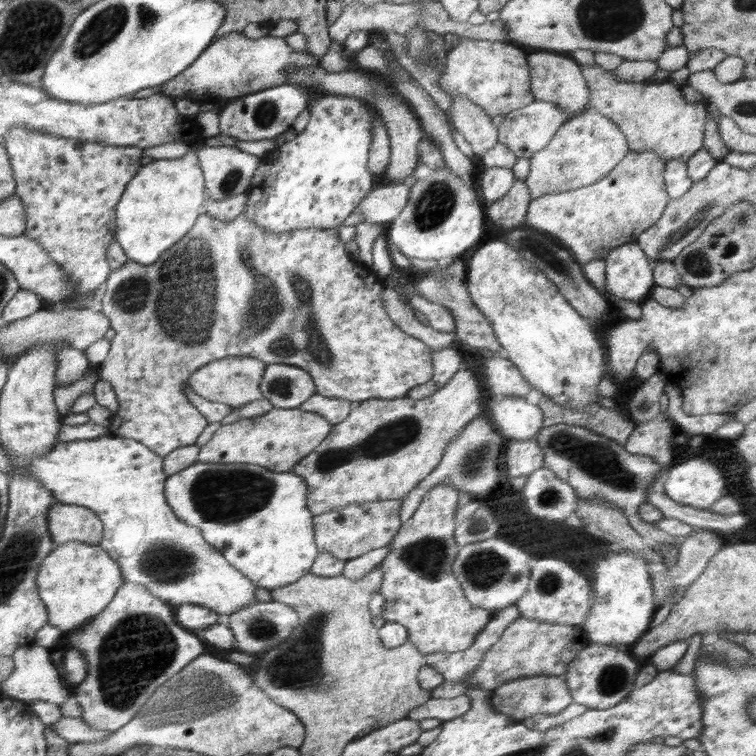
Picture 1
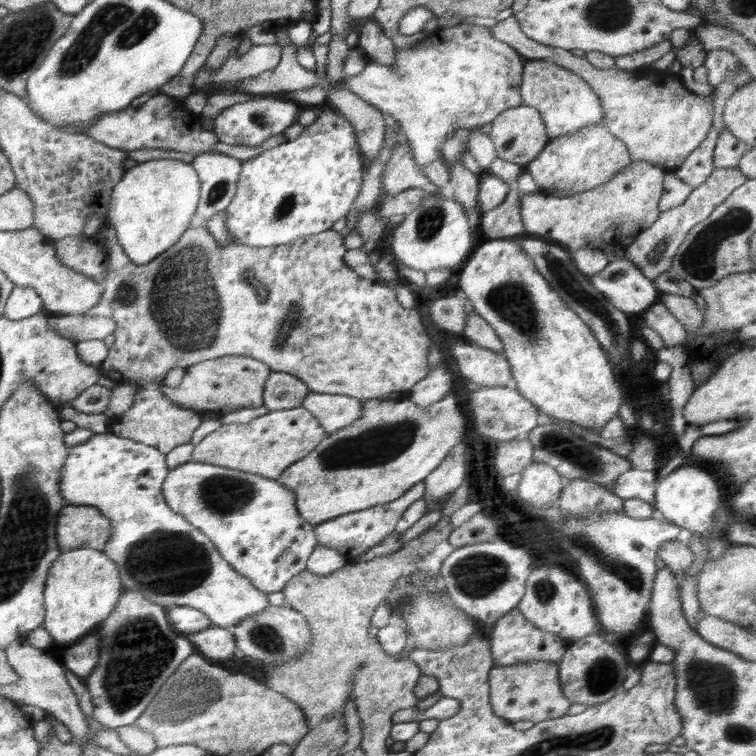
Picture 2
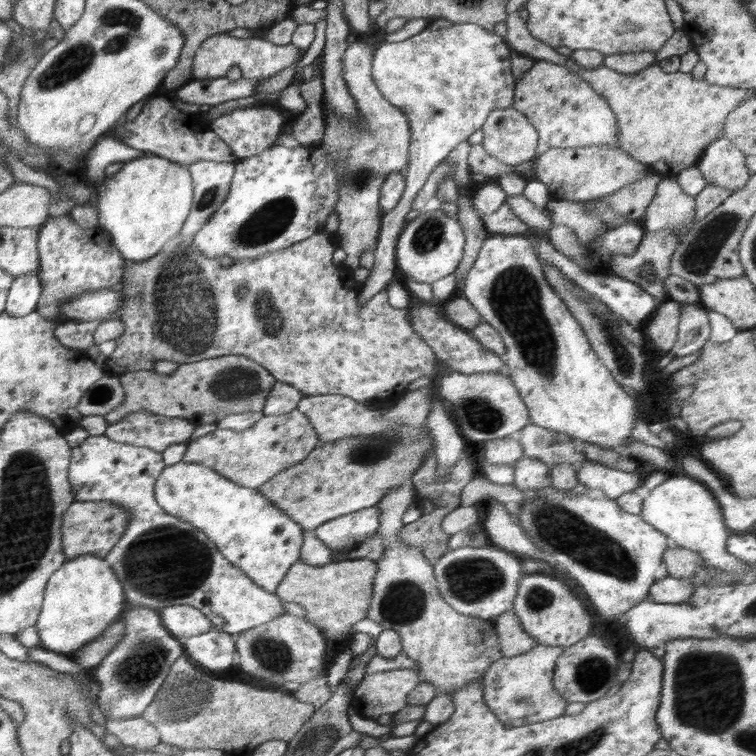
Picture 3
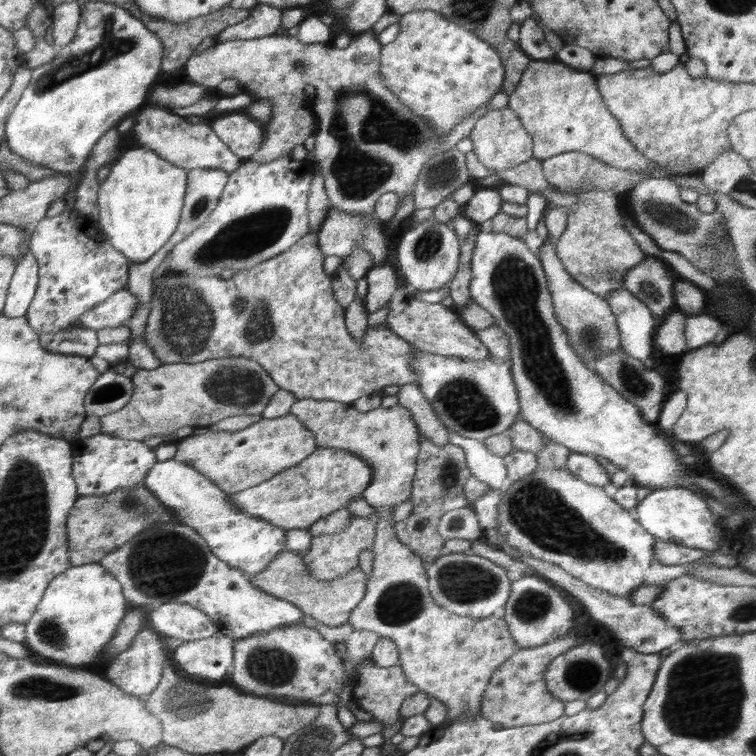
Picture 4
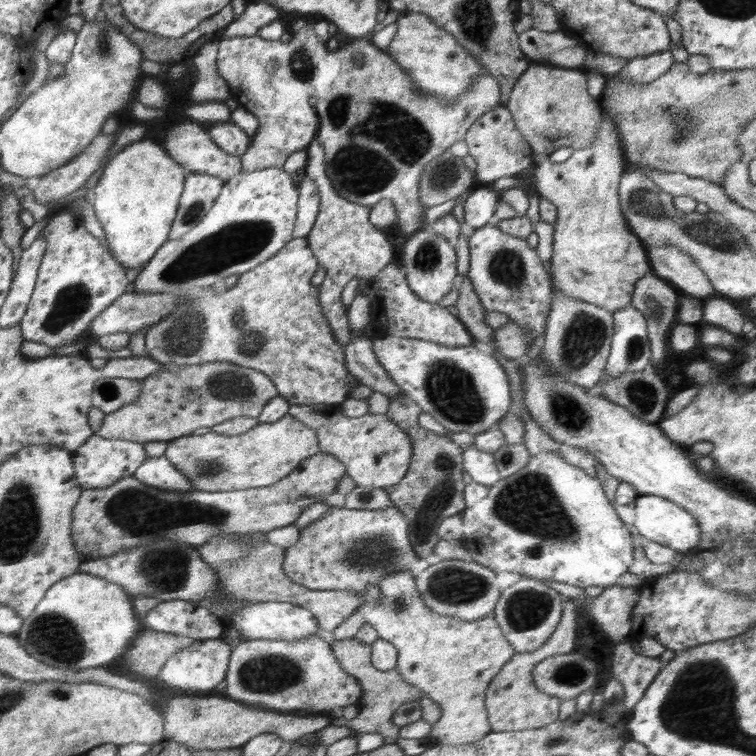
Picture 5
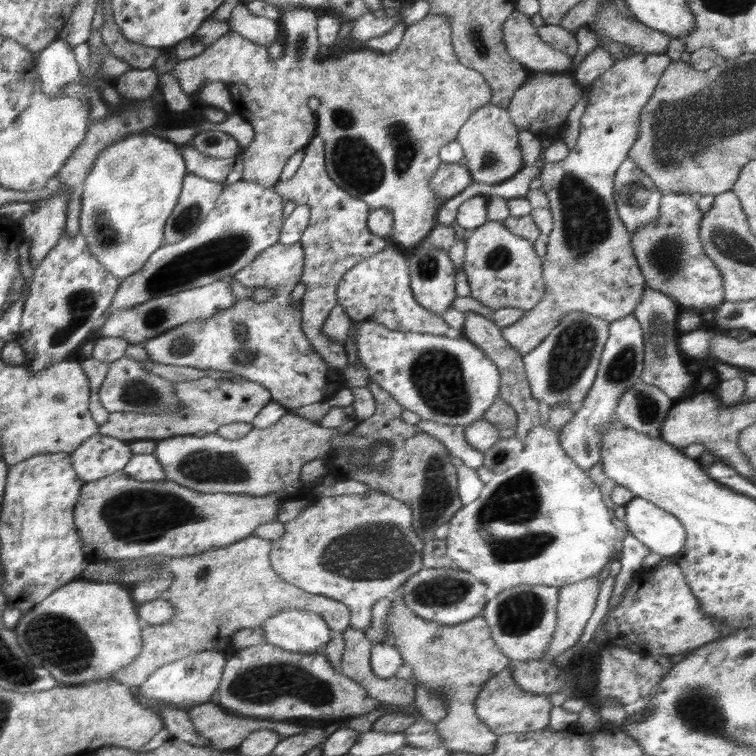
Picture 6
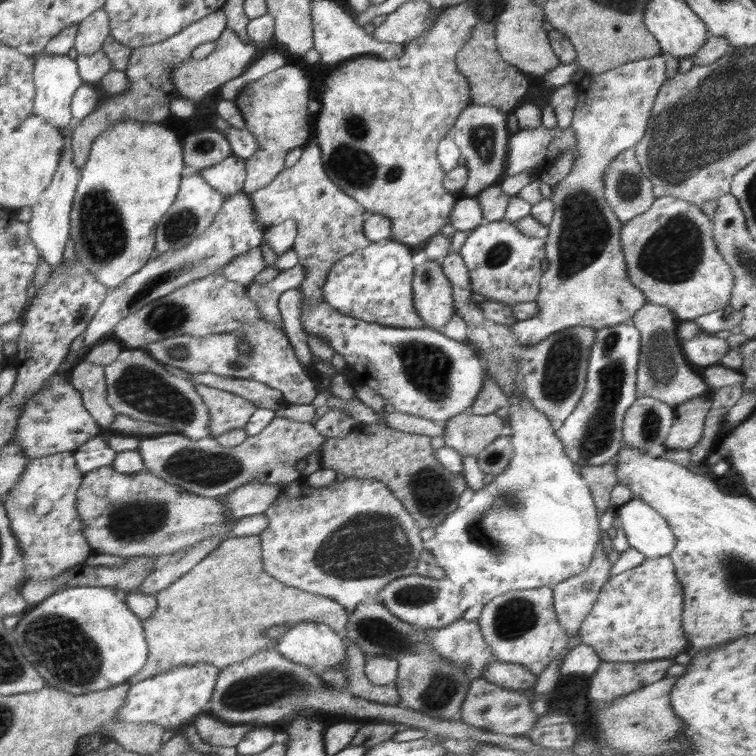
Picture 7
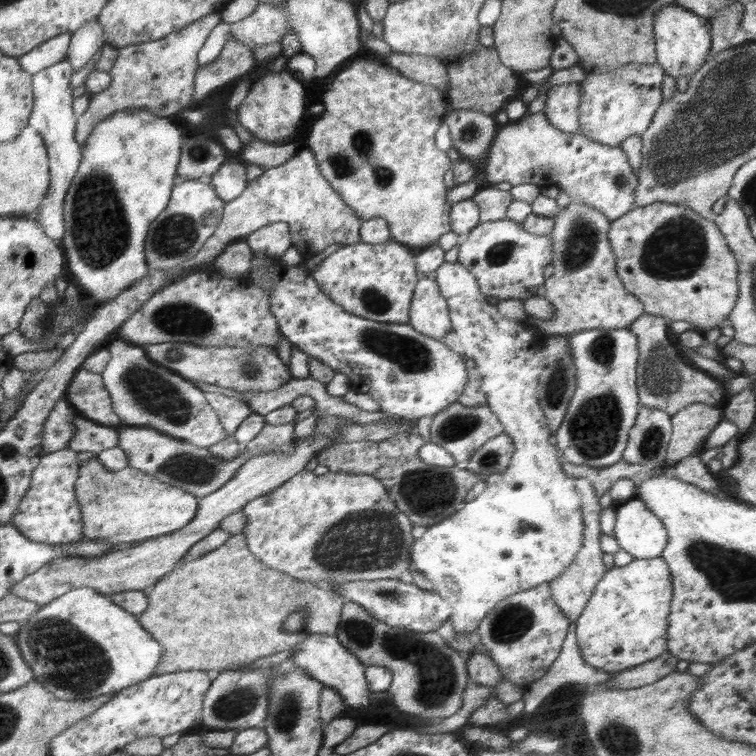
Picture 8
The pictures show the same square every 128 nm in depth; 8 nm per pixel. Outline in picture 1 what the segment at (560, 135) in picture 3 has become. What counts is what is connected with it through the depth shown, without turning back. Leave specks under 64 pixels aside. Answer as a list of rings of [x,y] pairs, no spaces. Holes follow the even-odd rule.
[[[534,51],[528,53],[527,62],[529,65],[531,93],[535,99],[558,104],[565,110],[569,118],[582,114],[590,107],[590,91],[581,72],[580,64],[570,58],[567,52]]]

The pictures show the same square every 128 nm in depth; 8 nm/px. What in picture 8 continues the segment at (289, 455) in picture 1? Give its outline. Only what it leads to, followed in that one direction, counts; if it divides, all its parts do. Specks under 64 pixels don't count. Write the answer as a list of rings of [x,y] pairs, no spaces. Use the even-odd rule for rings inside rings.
[[[283,422],[280,425],[267,423],[265,428],[252,441],[241,447],[238,457],[230,461],[214,457],[206,446],[196,446],[187,441],[172,438],[150,427],[119,425],[117,427],[117,446],[128,455],[131,468],[150,474],[160,482],[185,490],[199,499],[221,489],[222,485],[225,485],[230,478],[234,477],[234,474],[238,474],[238,470],[252,456],[276,454],[276,452],[278,454],[280,452],[282,454],[294,454],[293,443],[298,440],[294,438],[295,427],[294,424],[288,422]]]

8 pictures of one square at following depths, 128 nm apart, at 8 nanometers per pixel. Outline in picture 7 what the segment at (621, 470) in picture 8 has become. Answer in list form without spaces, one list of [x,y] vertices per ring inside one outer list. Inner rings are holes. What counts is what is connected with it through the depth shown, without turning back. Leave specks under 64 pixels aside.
[[[614,463],[584,466],[578,472],[592,493],[598,512],[604,513],[608,508],[612,489],[618,483],[617,476],[614,475]]]

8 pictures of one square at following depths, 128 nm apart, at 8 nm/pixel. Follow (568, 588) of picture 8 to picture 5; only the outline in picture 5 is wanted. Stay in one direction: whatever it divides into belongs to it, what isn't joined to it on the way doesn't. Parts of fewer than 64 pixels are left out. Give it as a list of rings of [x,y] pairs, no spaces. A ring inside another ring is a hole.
[[[568,598],[560,622],[548,640],[534,652],[515,653],[490,681],[485,692],[485,709],[491,732],[512,732],[513,730],[538,728],[559,718],[561,699],[540,692],[532,680],[532,670],[542,659],[574,650],[576,625],[576,604]]]

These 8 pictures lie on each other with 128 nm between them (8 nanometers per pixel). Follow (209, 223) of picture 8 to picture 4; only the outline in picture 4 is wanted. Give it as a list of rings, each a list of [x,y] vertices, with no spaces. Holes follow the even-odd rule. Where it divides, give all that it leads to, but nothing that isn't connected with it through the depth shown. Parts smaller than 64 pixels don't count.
[[[196,168],[194,170],[187,171],[187,188],[184,197],[183,209],[181,217],[174,231],[174,234],[170,237],[168,244],[162,249],[158,250],[156,254],[153,254],[148,260],[138,263],[128,263],[129,277],[127,280],[126,288],[132,295],[136,296],[139,300],[139,306],[135,310],[135,313],[131,315],[130,322],[128,322],[128,328],[131,330],[131,341],[129,342],[129,353],[126,361],[132,363],[139,369],[154,370],[158,368],[161,362],[153,355],[153,350],[145,343],[143,334],[147,323],[147,318],[151,309],[151,295],[152,290],[152,274],[154,270],[162,264],[163,260],[168,256],[170,249],[178,244],[196,230],[208,217],[209,214],[216,208],[219,198],[222,197],[224,188],[229,179],[229,173],[217,168]]]

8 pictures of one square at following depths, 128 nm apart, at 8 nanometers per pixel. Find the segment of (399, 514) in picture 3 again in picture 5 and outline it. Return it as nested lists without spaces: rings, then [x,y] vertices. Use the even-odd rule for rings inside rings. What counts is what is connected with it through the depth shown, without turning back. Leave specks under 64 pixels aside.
[[[324,404],[291,405],[288,414],[316,432],[321,452],[342,462],[346,475],[358,486],[382,491],[387,486],[398,484],[406,475],[412,460],[412,443],[386,414],[366,413],[358,418],[348,418],[342,414],[340,406]],[[411,569],[389,574],[379,582],[378,586],[381,594],[378,599],[368,595],[350,618],[346,619],[336,630],[321,632],[321,637],[331,644],[334,640],[353,638],[362,625],[373,626],[381,639],[391,642],[396,647],[398,653],[396,668],[400,677],[419,688],[423,696],[431,698],[441,708],[441,717],[432,725],[431,733],[425,742],[431,746],[438,744],[452,746],[453,744],[468,744],[484,738],[491,732],[485,709],[485,692],[490,681],[516,653],[502,636],[494,615],[486,615],[475,621],[466,621],[432,612],[423,603],[416,590]]]

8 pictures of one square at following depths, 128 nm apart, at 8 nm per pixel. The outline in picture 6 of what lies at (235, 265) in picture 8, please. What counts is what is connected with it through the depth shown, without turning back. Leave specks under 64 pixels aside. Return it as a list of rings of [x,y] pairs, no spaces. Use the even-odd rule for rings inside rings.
[[[279,242],[263,250],[250,264],[236,271],[233,278],[246,288],[275,288],[276,297],[266,303],[254,303],[250,299],[235,301],[232,308],[219,312],[205,320],[191,320],[181,324],[161,336],[151,338],[146,342],[145,349],[150,360],[172,366],[191,366],[203,370],[221,370],[240,375],[246,380],[261,384],[270,391],[272,401],[283,405],[287,410],[308,406],[316,402],[328,401],[345,382],[336,385],[330,380],[329,366],[323,358],[310,346],[301,327],[301,305],[297,308],[290,305],[290,292],[301,282],[302,269],[305,268],[304,249],[299,242],[286,245]]]

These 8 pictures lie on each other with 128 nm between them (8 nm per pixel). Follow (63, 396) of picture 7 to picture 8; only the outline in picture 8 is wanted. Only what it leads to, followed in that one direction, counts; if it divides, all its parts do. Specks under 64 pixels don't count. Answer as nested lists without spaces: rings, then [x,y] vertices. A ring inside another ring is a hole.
[[[66,397],[56,403],[54,410],[50,411],[46,424],[42,427],[42,442],[44,454],[48,455],[67,448],[70,440],[76,433],[74,420],[82,414],[74,408]]]

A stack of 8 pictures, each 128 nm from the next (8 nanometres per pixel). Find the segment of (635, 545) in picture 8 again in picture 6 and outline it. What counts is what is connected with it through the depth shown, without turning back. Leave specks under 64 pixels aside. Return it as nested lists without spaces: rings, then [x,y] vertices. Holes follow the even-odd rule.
[[[635,496],[625,504],[625,510],[626,529],[651,552],[672,557],[685,545],[682,523],[653,502]]]

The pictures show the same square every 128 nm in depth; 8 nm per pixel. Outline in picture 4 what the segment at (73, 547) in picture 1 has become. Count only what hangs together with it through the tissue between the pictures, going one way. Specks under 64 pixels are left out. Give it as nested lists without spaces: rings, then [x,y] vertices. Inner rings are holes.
[[[99,563],[71,566],[65,571],[62,578],[53,578],[54,586],[50,586],[50,590],[45,590],[46,598],[41,598],[38,614],[24,623],[24,644],[46,661],[86,667],[97,660],[113,640],[126,614],[127,600],[122,585]]]

